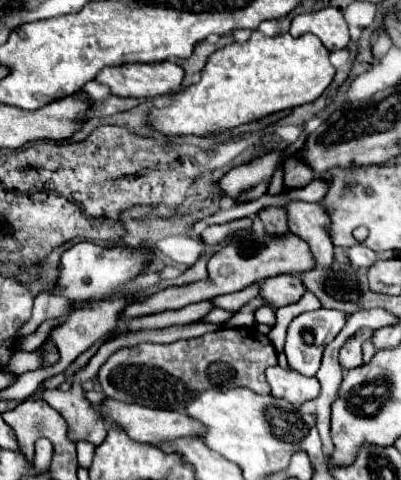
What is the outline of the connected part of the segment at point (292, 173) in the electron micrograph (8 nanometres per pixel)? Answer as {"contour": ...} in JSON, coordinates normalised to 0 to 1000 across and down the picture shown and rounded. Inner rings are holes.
{"contour":[[[748,325],[723,329],[708,342],[708,383],[728,388],[728,392],[758,392],[763,383],[773,383],[783,375],[783,354],[773,346],[763,346],[763,338]]]}

